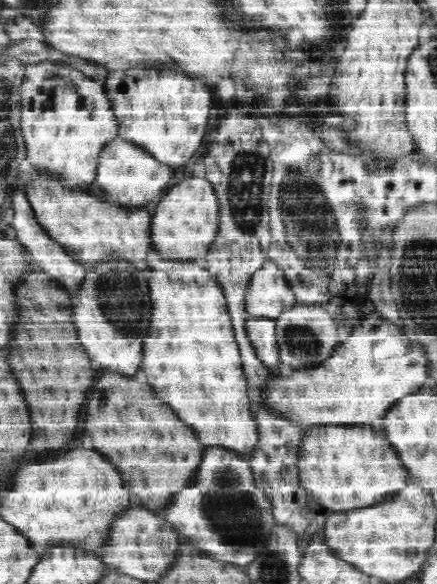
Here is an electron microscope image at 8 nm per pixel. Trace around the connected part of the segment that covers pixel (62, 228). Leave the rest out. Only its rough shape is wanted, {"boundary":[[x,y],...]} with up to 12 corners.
{"boundary":[[38,178],[25,194],[48,234],[89,269],[148,268],[150,210],[129,212]]}

